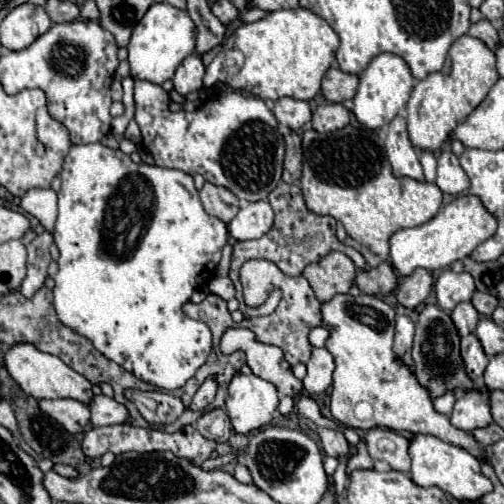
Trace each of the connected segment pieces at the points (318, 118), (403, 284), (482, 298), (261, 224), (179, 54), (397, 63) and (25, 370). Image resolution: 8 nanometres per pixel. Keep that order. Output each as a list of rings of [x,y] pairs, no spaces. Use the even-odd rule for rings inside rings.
[[[341,103],[319,105],[313,113],[311,127],[315,131],[337,131],[349,123],[349,111]]]
[[[417,269],[407,277],[401,277],[397,285],[397,299],[405,307],[421,305],[433,291],[433,275],[427,269]]]
[[[475,291],[473,293],[473,299],[471,303],[475,305],[475,309],[485,315],[485,317],[491,317],[491,313],[495,311],[495,307],[499,305],[499,299],[495,295],[489,295],[489,293],[481,293],[481,291]]]
[[[267,201],[247,203],[227,227],[229,235],[237,241],[259,239],[273,227],[273,209]]]
[[[153,3],[145,17],[137,23],[129,43],[129,65],[133,79],[147,79],[151,83],[165,83],[173,77],[177,65],[195,51],[195,23],[189,13],[169,3]]]
[[[381,53],[377,55],[369,67],[361,73],[361,83],[357,89],[357,95],[353,99],[355,107],[353,113],[357,121],[369,129],[379,129],[387,125],[399,109],[403,109],[409,101],[409,93],[413,89],[413,75],[409,65],[395,53]]]
[[[17,343],[17,345],[13,345],[5,353],[5,367],[7,367],[9,375],[15,379],[15,383],[27,395],[31,395],[35,399],[59,399],[59,397],[67,397],[67,399],[75,399],[75,401],[87,403],[93,397],[91,383],[81,373],[73,371],[59,357],[39,351],[31,343]]]

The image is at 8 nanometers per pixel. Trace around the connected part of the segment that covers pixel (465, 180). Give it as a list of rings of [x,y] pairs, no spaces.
[[[443,151],[437,159],[437,187],[443,193],[461,195],[469,189],[469,177],[459,165],[459,157],[453,151]]]

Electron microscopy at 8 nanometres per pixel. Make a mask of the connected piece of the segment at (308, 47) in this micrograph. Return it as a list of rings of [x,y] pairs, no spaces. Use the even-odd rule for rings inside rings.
[[[297,7],[297,9],[289,9],[289,11],[273,11],[267,17],[263,17],[261,21],[239,25],[227,37],[227,41],[223,43],[223,51],[219,52],[211,65],[207,67],[205,85],[213,87],[217,81],[221,81],[221,83],[231,85],[233,89],[241,89],[247,93],[251,91],[253,95],[257,95],[261,99],[277,101],[281,97],[293,97],[293,99],[309,101],[319,93],[321,79],[327,73],[327,69],[331,67],[337,47],[339,47],[337,33],[331,29],[331,25],[325,19],[311,13],[309,9]],[[233,53],[241,53],[243,61],[233,59]]]

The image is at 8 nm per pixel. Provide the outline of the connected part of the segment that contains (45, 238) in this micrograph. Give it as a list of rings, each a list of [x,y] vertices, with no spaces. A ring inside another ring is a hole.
[[[49,231],[37,235],[29,245],[27,245],[27,277],[21,283],[21,295],[23,297],[33,297],[45,283],[47,279],[47,267],[51,263],[49,247],[53,243],[53,235]]]

